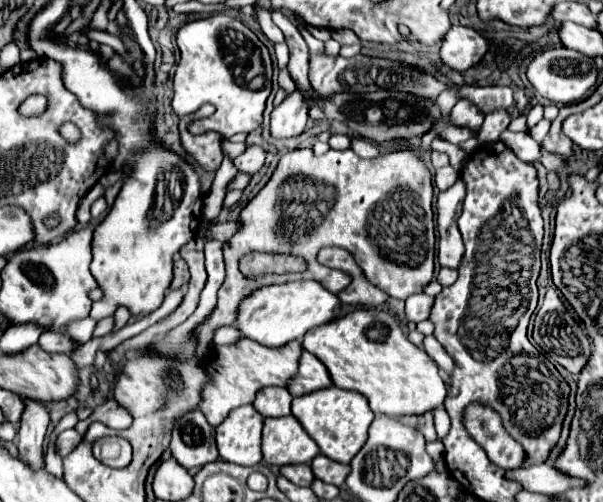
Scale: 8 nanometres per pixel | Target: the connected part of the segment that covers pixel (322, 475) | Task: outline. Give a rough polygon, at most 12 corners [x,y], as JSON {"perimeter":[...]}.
{"perimeter":[[322,456],[310,466],[316,478],[334,486],[344,484],[348,464]]}

